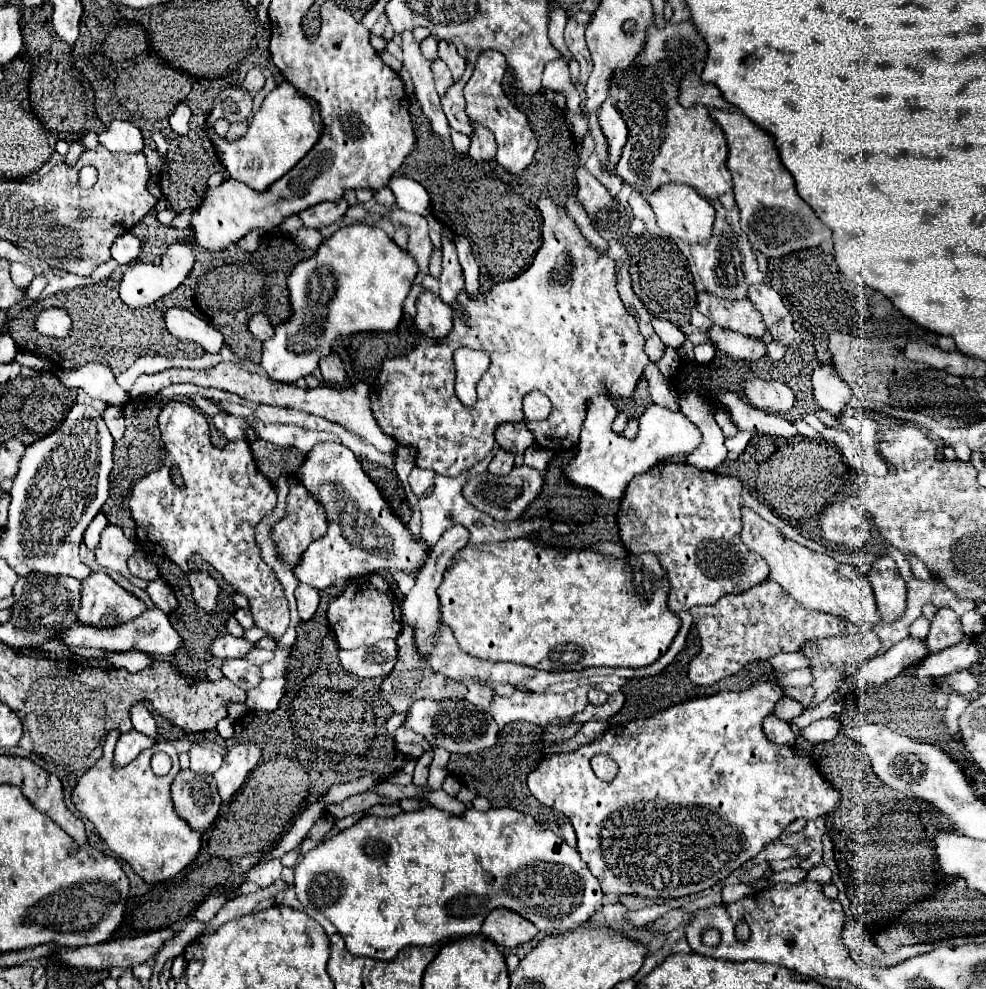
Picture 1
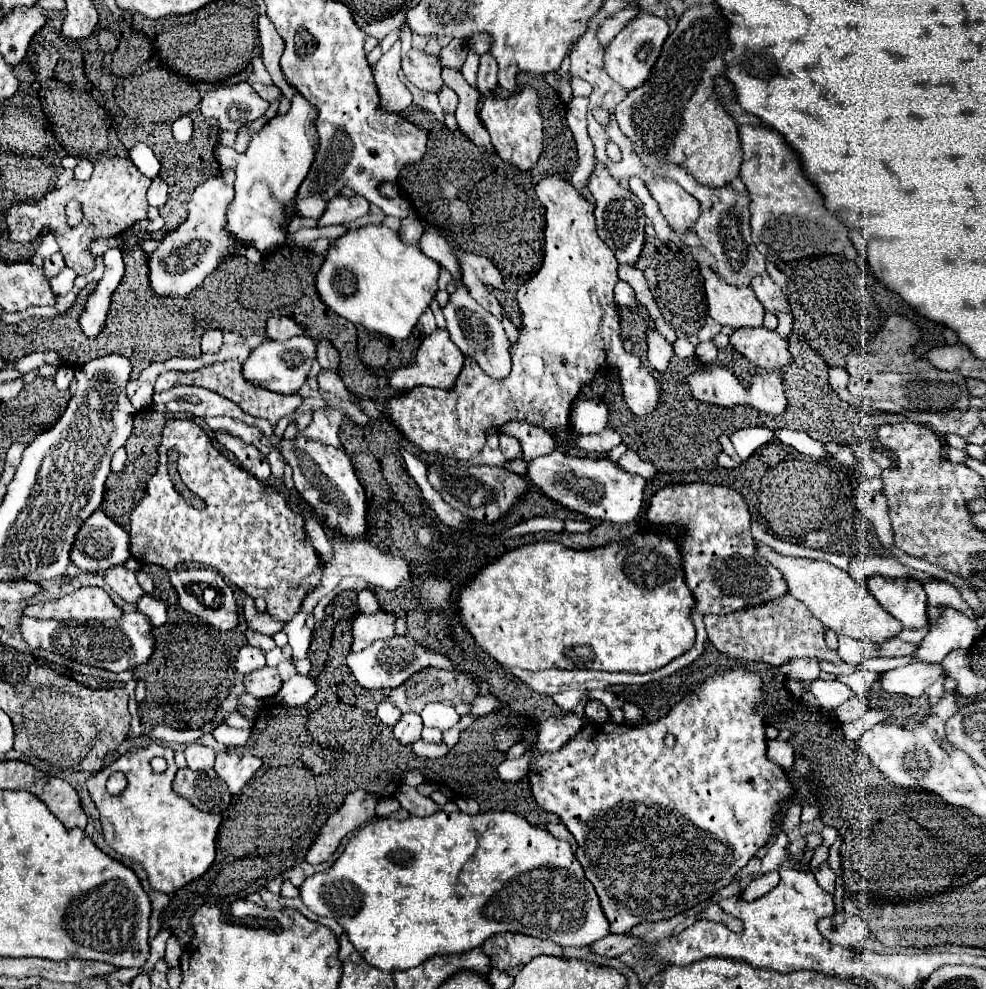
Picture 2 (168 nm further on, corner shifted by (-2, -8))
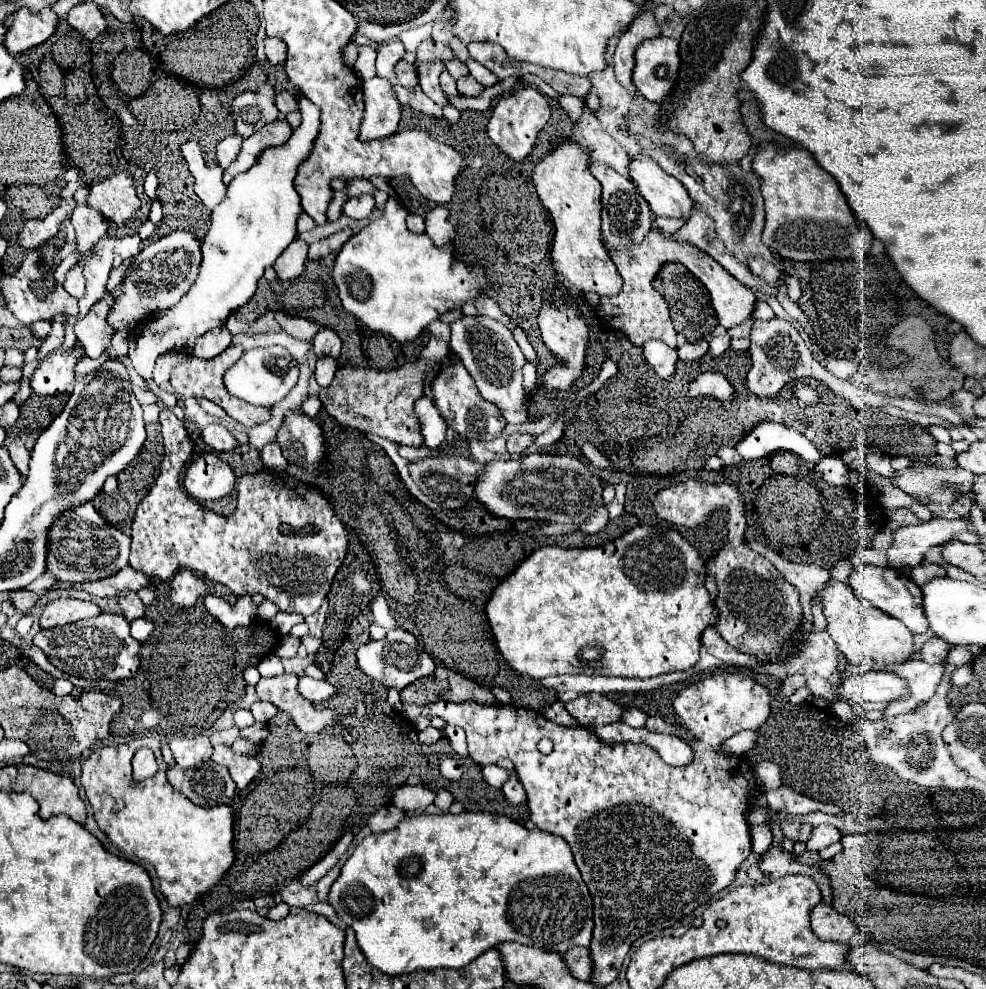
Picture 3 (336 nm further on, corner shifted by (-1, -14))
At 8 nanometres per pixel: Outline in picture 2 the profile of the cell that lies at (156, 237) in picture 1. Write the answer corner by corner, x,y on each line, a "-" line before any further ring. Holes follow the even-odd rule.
133,228
123,234
123,258
127,268
131,268
123,282
119,284
117,294
111,296
111,306
107,312
107,322
103,324
101,332
95,338
87,338
83,330
53,330
57,336
57,350
65,362
65,366
79,368
91,362
97,356
107,354
121,354
131,362
131,380
137,380
141,370
151,362
165,362
173,356
179,358
193,358
199,356
199,342
205,328
219,328
223,332
235,332
241,338
251,334
265,336
265,322
271,316
287,316
301,324
309,338
315,342
329,340
341,356
341,366
337,374
341,380
361,380
365,376
365,366
357,354
357,338
351,344
351,330
353,324
333,316
331,312
331,326
329,326
329,310
321,304
315,292
313,276
319,272
323,264
323,256
313,254
307,248
297,246
279,246
275,252
269,252
269,258
263,258
259,264
249,262
245,256
233,258
233,276
227,276
225,268
217,268
207,276
207,280
187,298
183,300
167,300
163,296
155,296
151,286
147,284
149,272
149,254
143,252
141,242
153,238
151,232
-
131,240
135,240
133,246
-
155,298
155,300
153,300
-
323,314
323,318
321,318
-
331,330
331,336
329,336
-
339,340
339,344
337,344

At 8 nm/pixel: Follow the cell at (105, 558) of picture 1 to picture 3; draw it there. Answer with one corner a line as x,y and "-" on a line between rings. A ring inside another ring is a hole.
130,592
120,594
118,602
120,602
122,614
124,614
124,618
126,618
128,622
134,622
134,620
138,620
138,618
144,616
144,604
142,604
142,600
138,598
138,594
130,594

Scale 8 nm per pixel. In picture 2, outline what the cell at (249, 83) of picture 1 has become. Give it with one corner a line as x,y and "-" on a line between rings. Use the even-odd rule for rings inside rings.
253,84
253,90
257,92
259,98
263,98
263,100
267,100
267,102
277,100
279,94
281,94
281,90
279,90
277,86
265,86
265,84

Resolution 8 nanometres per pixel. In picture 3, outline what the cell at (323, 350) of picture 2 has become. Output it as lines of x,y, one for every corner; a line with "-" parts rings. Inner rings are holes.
320,328
320,332
314,336
314,352
316,356
334,356
338,358
340,356
340,338
338,334
332,330
332,328

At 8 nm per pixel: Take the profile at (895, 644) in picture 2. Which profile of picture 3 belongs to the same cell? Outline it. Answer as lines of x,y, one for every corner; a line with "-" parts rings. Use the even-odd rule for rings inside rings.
932,638
932,640
928,640
928,642
922,646
922,650
918,652
918,658
922,658
922,660
928,662
928,664
940,664
940,662
944,662
944,658
946,658
946,654
948,654
950,648
952,648
952,646
950,646
946,640
942,640
942,638

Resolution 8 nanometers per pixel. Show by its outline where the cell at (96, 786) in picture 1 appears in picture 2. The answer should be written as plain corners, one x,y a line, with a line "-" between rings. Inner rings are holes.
151,744
151,758
153,756
167,758
167,770
163,774
155,774
151,770
151,776
143,776
143,770
147,768
145,750
131,748
113,760
107,768
91,776
87,780
87,790
101,814
105,842
123,858
139,862
145,868
153,890
171,894
183,888
187,882
199,878
213,864
215,834
221,824
221,816
203,814
173,792
171,782
179,770
173,760
173,748
-
117,770
123,770
129,782
123,794
111,796
105,788
105,782
109,774

